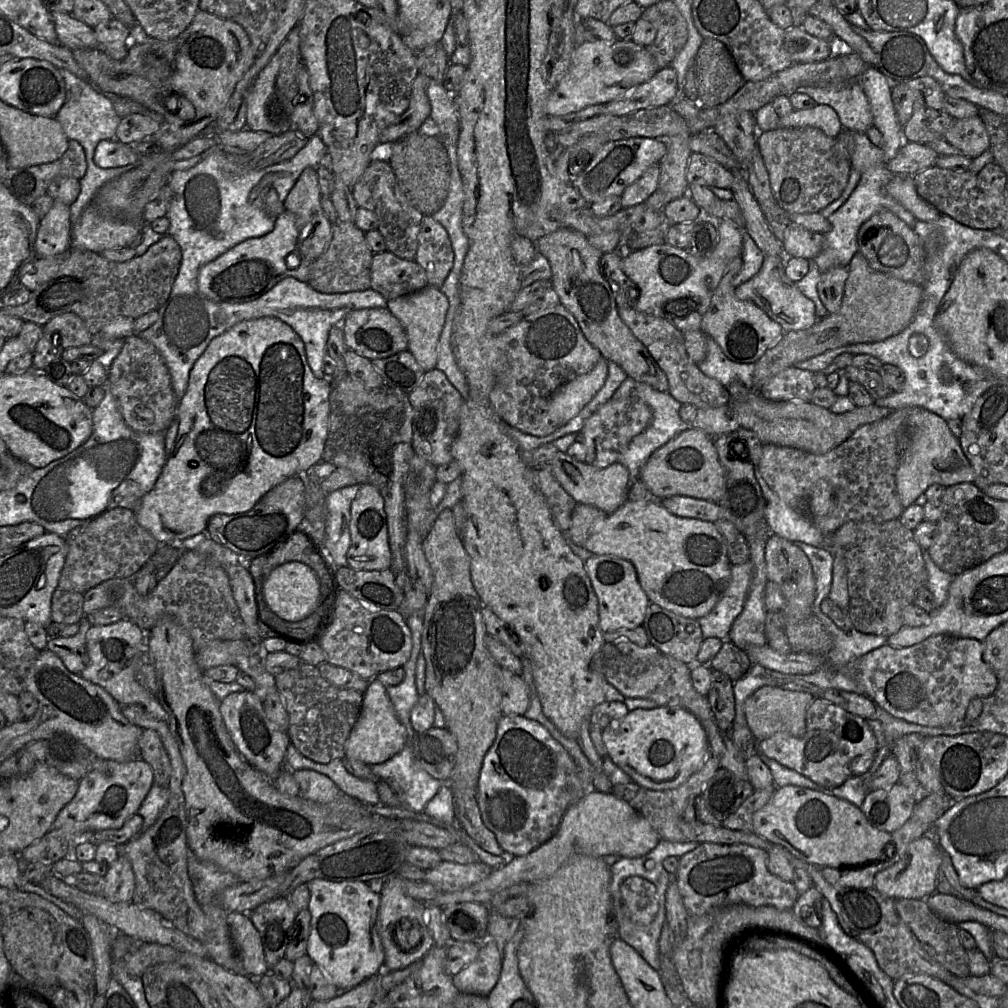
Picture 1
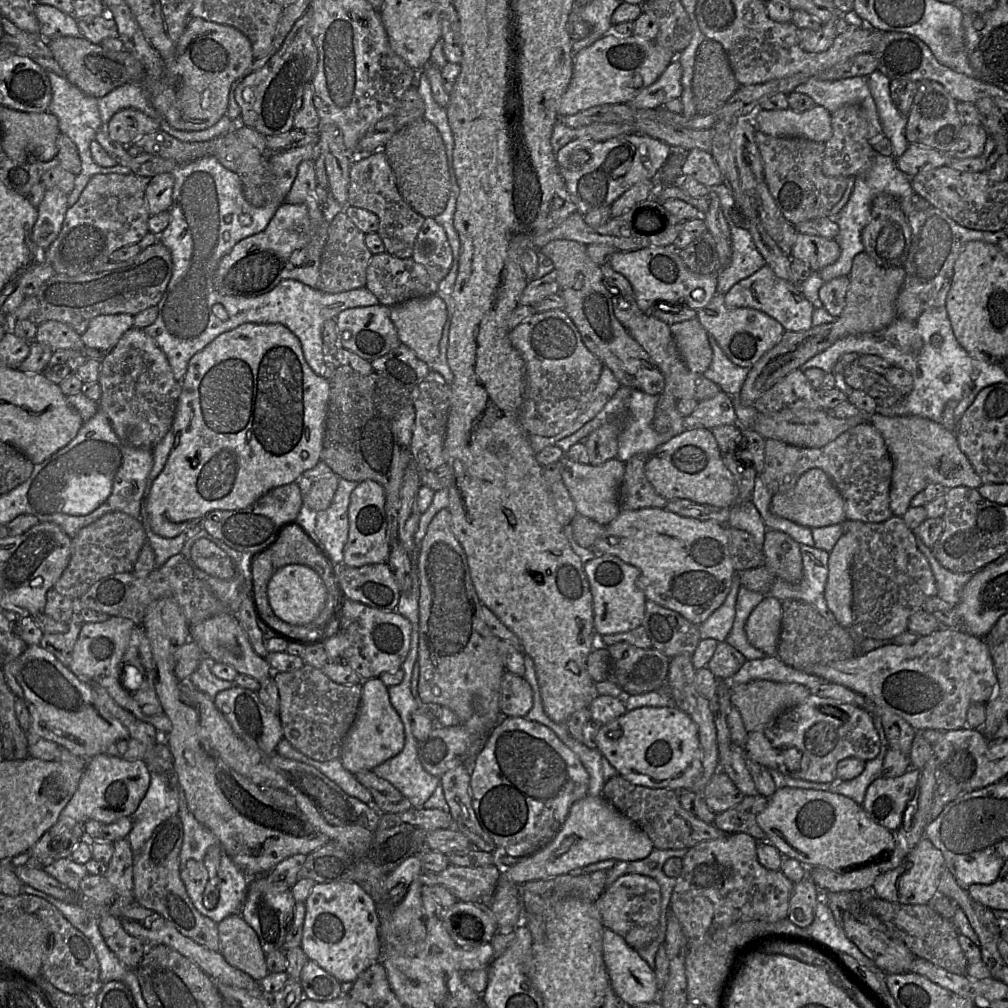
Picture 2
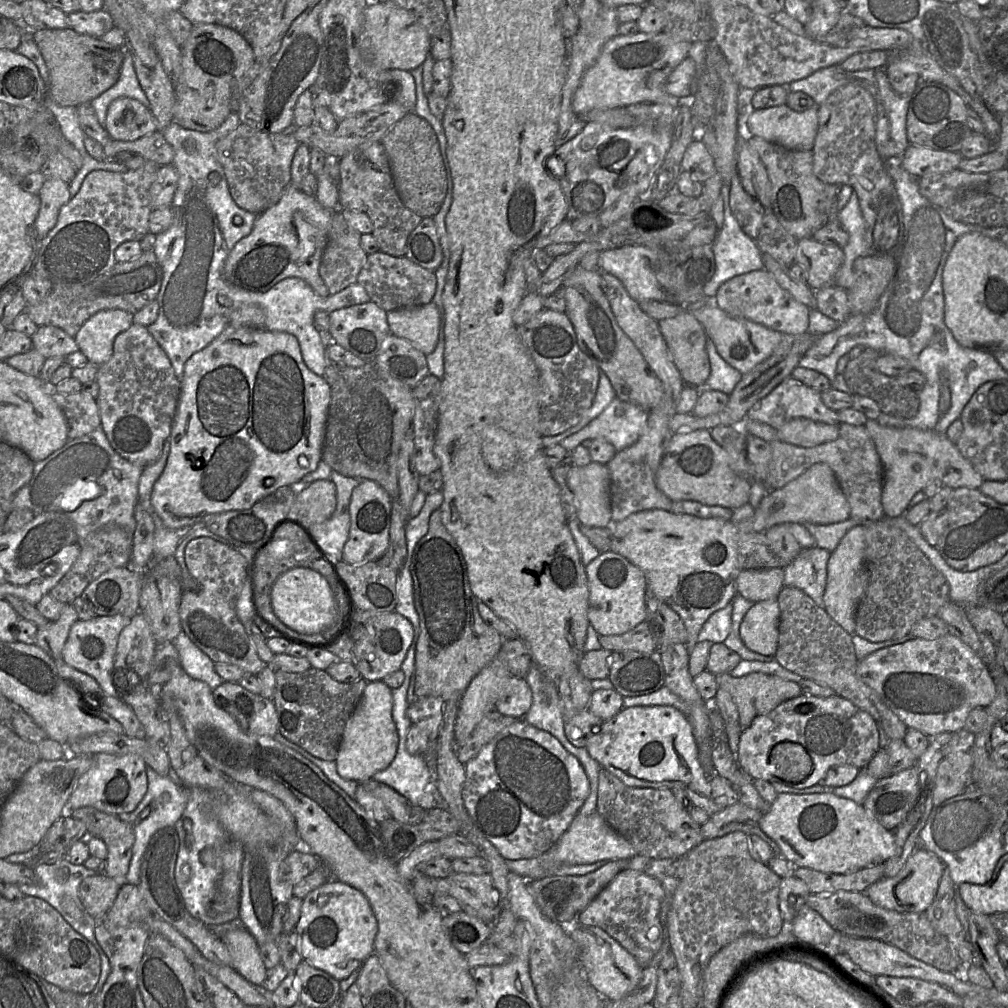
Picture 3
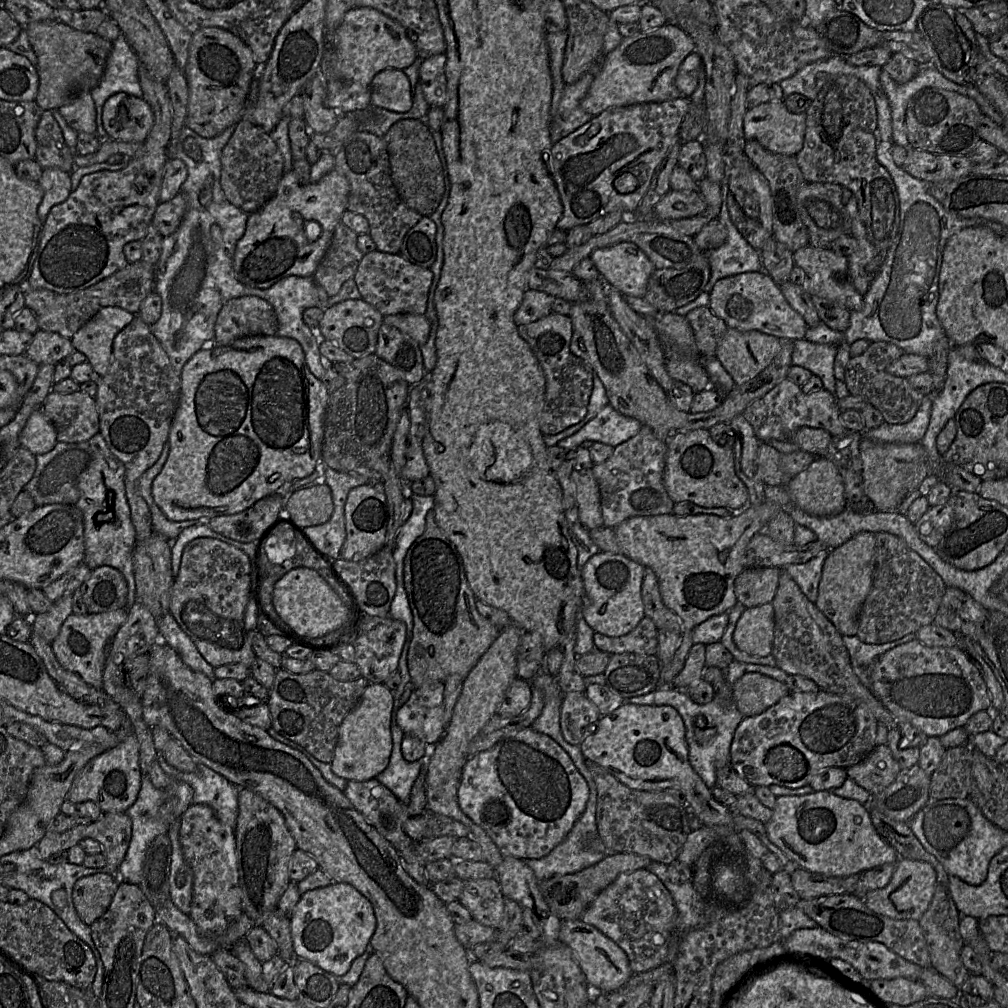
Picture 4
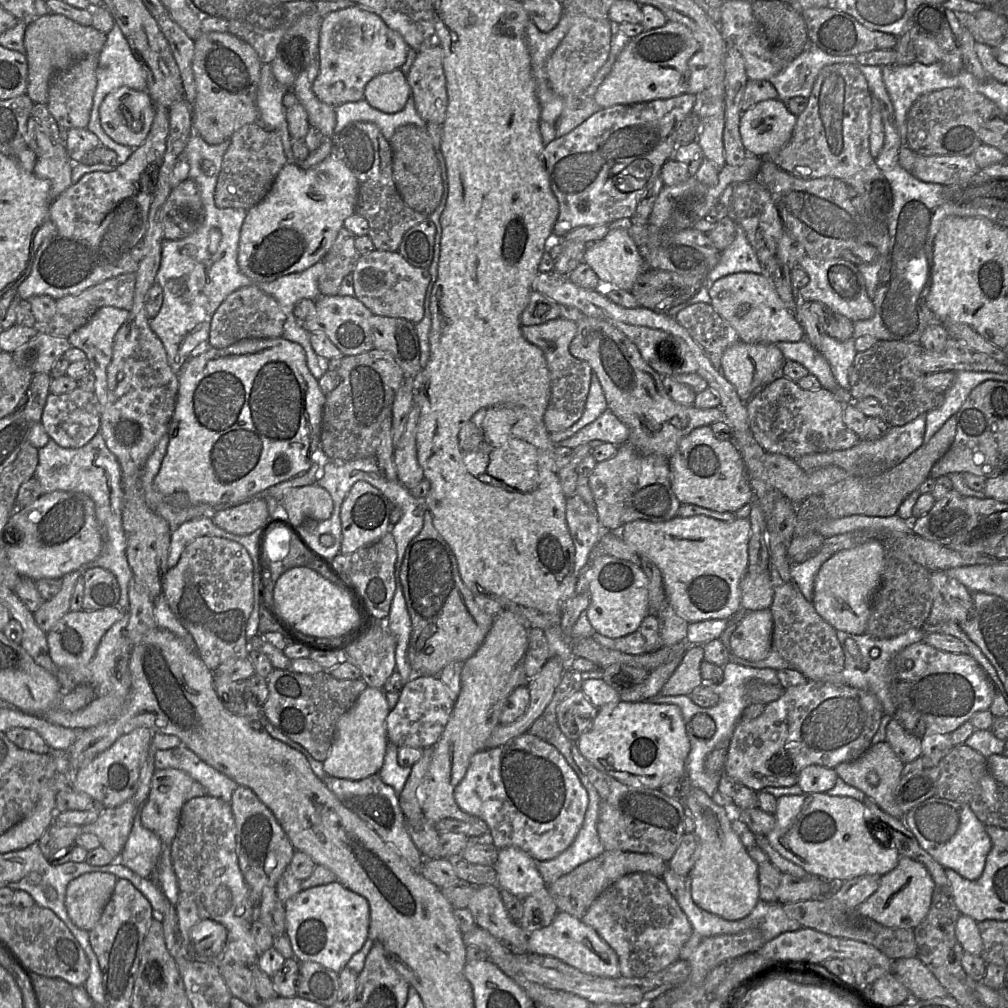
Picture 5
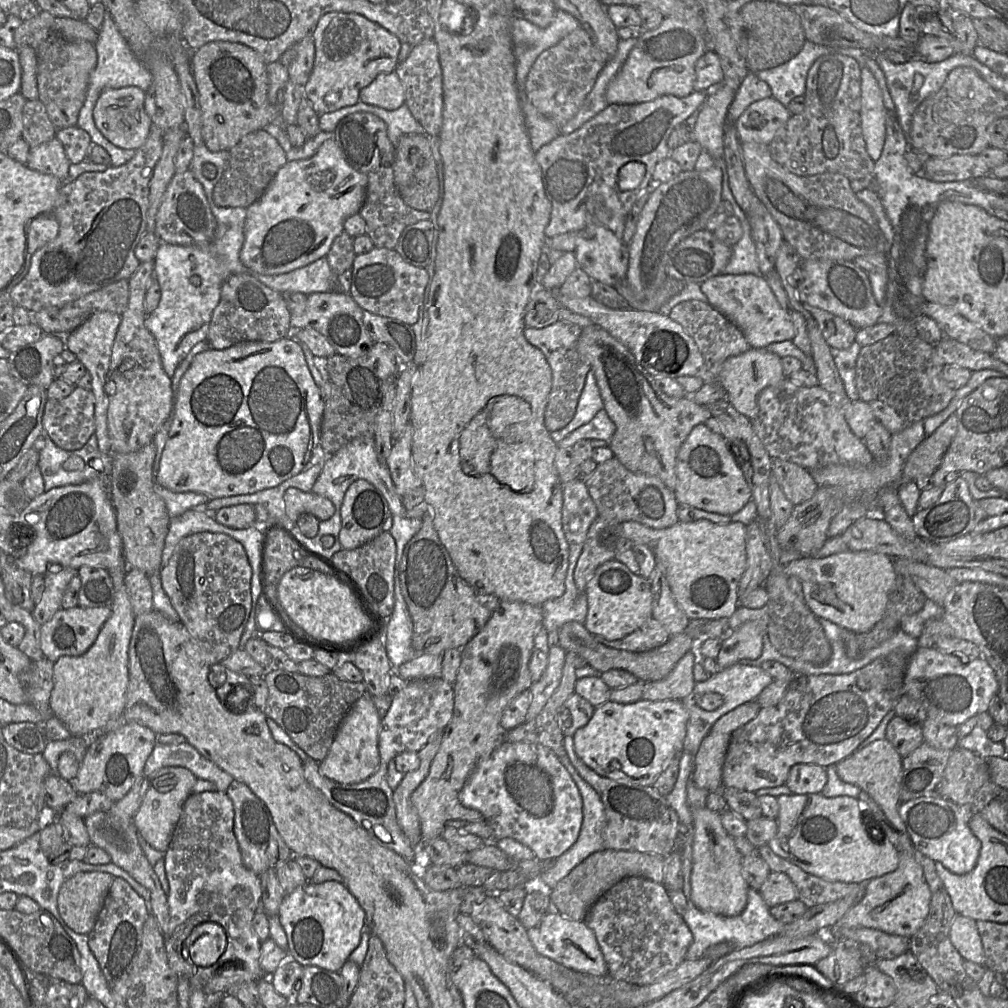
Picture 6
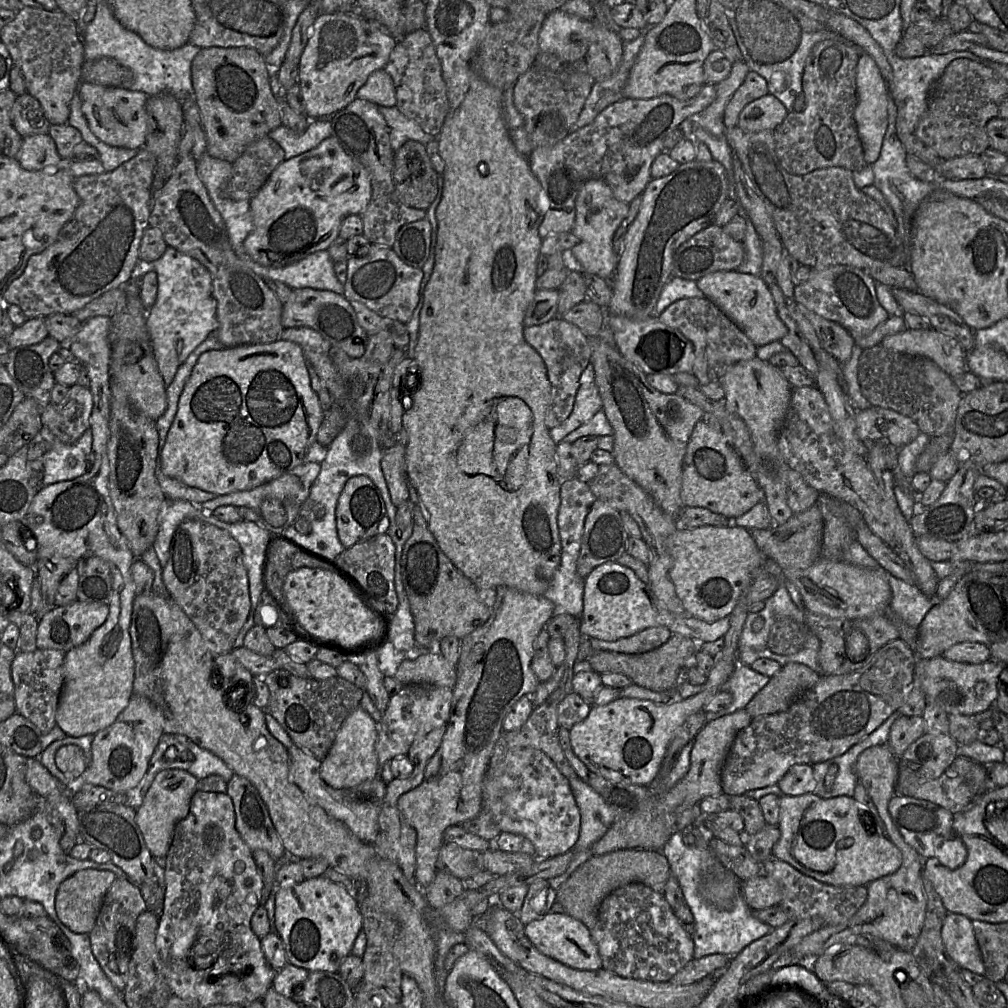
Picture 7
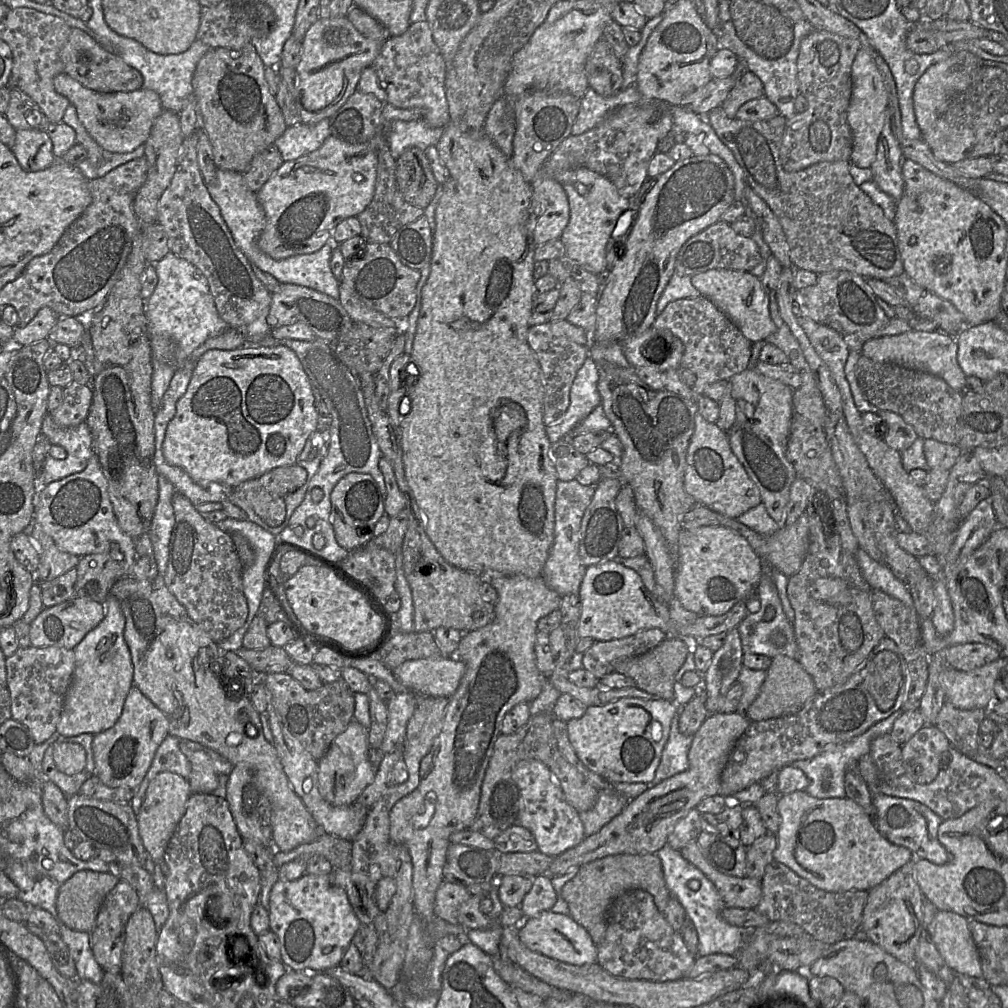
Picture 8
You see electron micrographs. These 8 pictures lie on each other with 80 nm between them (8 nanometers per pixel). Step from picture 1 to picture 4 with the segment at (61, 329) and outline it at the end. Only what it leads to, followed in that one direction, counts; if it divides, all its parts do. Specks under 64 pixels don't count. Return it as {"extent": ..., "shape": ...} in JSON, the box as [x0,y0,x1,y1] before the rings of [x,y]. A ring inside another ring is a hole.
{"extent":[24,329,75,365],"shape":[[[39,329],[24,354],[38,365],[56,365],[75,350],[71,339]]]}

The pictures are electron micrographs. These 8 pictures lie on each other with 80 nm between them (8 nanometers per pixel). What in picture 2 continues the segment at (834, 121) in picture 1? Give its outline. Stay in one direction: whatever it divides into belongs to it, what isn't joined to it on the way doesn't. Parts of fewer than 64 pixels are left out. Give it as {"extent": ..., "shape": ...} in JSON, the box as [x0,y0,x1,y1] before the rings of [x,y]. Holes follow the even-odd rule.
{"extent":[751,105,832,142],"shape":[[[815,105],[813,108],[797,112],[789,108],[783,110],[761,110],[751,116],[757,131],[776,137],[803,137],[817,142],[826,142],[832,136],[831,112],[825,107]]]}

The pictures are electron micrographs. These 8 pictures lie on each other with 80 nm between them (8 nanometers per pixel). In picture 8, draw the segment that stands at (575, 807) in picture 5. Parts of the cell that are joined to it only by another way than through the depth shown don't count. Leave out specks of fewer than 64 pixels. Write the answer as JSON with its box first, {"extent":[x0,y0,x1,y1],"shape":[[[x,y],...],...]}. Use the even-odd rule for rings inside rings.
{"extent":[512,760,586,856],"shape":[[[522,760],[515,766],[512,778],[519,789],[516,824],[527,828],[535,837],[538,851],[558,856],[578,845],[586,836],[579,813],[565,800],[559,781],[538,760]]]}

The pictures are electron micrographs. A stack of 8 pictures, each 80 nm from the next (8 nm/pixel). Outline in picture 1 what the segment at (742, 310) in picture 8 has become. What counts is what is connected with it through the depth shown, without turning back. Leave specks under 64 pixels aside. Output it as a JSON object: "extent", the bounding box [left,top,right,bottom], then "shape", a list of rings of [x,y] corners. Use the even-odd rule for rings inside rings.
{"extent":[734,255,816,333],"shape":[[[764,255],[758,273],[734,290],[738,299],[753,302],[777,322],[784,333],[807,329],[816,322],[815,304],[801,293],[796,283],[788,279],[784,272],[785,260],[786,256]]]}

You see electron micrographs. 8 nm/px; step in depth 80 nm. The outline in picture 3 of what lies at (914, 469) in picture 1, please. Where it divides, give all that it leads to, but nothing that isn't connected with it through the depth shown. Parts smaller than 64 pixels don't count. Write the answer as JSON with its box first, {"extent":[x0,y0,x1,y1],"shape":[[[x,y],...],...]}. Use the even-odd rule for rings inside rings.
{"extent":[865,419,984,518],"shape":[[[871,419],[867,420],[865,427],[875,443],[883,466],[881,502],[886,518],[904,515],[912,497],[932,480],[939,480],[951,489],[978,489],[984,481],[945,434],[911,427],[883,426]]]}

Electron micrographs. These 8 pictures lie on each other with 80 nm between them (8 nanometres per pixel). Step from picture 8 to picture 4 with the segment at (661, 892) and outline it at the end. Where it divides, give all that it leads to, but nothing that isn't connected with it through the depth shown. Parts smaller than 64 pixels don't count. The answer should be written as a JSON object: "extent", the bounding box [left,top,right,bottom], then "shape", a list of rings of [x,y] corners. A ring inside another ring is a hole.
{"extent":[539,852,652,920],"shape":[[[614,852],[601,861],[579,872],[556,876],[539,881],[539,889],[549,912],[560,920],[576,920],[585,913],[597,895],[610,885],[620,874],[645,869],[652,860],[647,856],[634,853]]]}

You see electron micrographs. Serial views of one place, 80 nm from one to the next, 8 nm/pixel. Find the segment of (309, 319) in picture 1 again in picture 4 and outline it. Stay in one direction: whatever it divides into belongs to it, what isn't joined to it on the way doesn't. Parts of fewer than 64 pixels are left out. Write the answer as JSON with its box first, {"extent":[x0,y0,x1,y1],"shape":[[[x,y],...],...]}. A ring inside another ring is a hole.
{"extent":[253,276,361,379],"shape":[[[288,276],[267,289],[253,289],[253,296],[258,296],[269,302],[275,310],[278,319],[277,335],[297,340],[305,354],[306,363],[311,373],[318,379],[322,379],[326,373],[326,368],[322,364],[319,342],[321,337],[311,329],[303,320],[303,312],[310,307],[328,308],[339,302],[350,299],[361,299],[360,292],[353,278],[343,283],[340,291],[333,297],[329,297],[326,302],[321,302],[317,293],[317,285],[313,277]]]}

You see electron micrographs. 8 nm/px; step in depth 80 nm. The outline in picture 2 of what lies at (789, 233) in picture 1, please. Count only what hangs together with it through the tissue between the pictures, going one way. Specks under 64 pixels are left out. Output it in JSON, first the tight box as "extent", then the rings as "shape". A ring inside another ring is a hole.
{"extent":[790,233,840,272],"shape":[[[797,233],[790,257],[809,266],[812,272],[834,263],[840,256],[840,247],[833,239]]]}

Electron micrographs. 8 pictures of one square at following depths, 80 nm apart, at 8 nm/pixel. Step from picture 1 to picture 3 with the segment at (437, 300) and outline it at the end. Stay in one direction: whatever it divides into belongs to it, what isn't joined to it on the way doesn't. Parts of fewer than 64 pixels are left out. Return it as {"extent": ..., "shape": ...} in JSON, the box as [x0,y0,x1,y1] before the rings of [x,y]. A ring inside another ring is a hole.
{"extent":[387,301,439,355],"shape":[[[431,301],[425,305],[387,312],[390,332],[412,343],[424,355],[434,351],[439,336],[439,311]]]}

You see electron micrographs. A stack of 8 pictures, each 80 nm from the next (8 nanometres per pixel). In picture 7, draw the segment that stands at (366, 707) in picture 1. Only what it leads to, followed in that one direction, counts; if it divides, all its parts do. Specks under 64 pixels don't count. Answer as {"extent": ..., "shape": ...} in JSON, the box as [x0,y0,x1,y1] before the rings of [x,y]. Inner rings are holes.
{"extent":[320,706,378,789],"shape":[[[358,706],[343,722],[331,748],[321,761],[320,776],[323,781],[334,789],[345,789],[374,778],[378,771],[378,757],[375,751],[377,736],[378,724]]]}

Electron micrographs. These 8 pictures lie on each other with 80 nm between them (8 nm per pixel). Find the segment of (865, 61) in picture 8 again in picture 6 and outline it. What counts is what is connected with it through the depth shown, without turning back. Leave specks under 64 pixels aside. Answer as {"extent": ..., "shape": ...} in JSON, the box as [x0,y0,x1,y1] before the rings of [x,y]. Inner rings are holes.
{"extent":[860,67,886,161],"shape":[[[866,67],[861,68],[860,117],[866,151],[873,161],[877,161],[886,136],[885,108],[880,87]]]}

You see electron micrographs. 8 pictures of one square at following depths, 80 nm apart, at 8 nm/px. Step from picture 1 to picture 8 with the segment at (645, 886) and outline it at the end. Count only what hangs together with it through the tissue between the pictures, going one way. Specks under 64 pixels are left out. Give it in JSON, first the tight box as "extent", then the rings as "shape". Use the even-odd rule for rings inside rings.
{"extent":[597,889,695,982],"shape":[[[641,889],[625,891],[611,903],[605,937],[597,949],[597,963],[604,970],[629,980],[667,982],[682,979],[695,959],[681,933],[675,931],[657,909],[652,895]]]}

